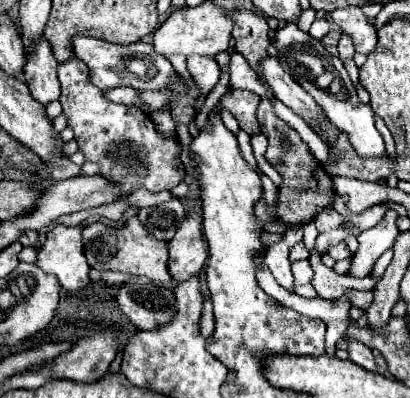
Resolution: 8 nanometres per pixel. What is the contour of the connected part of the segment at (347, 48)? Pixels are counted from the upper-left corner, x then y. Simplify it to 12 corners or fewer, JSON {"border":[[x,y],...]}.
{"border":[[342,31],[338,51],[340,59],[354,57],[352,37]]}

